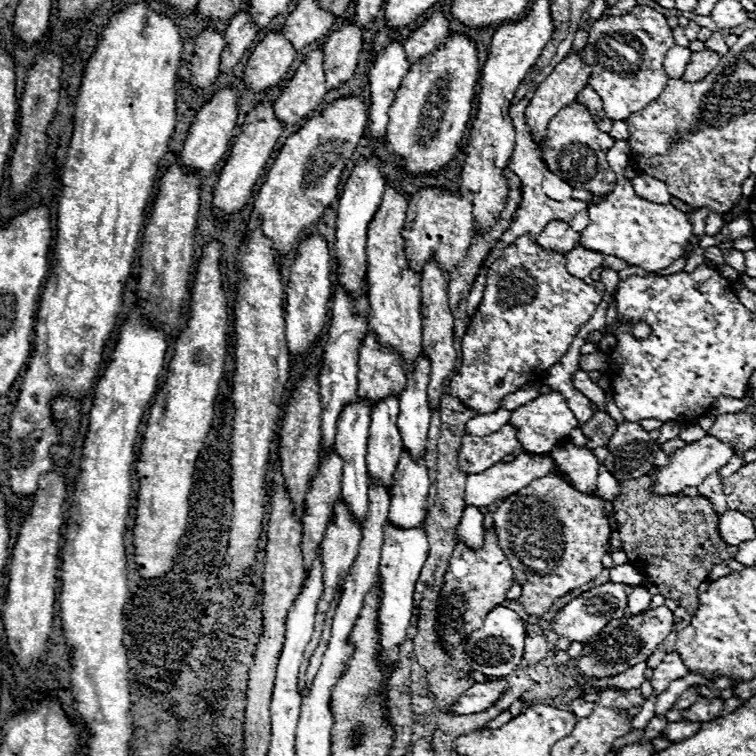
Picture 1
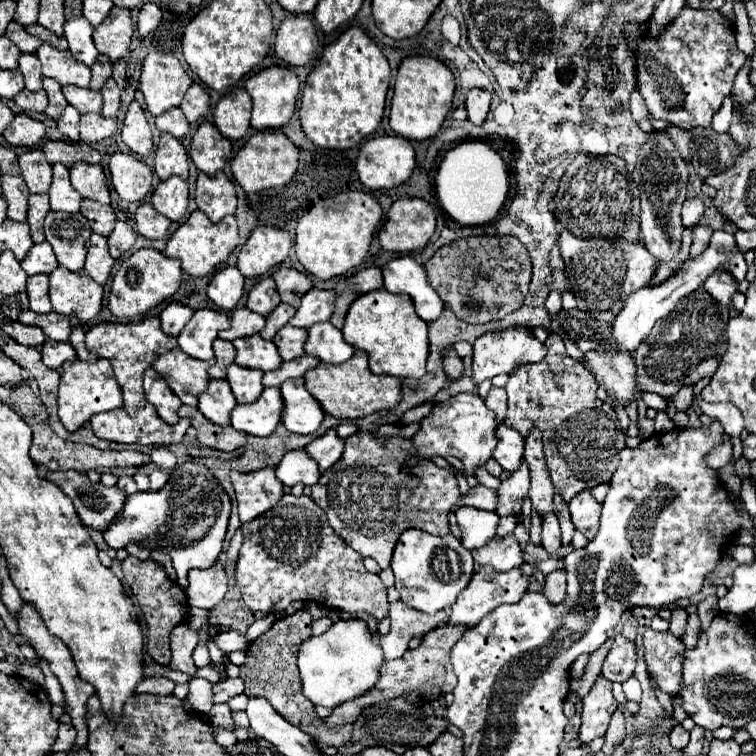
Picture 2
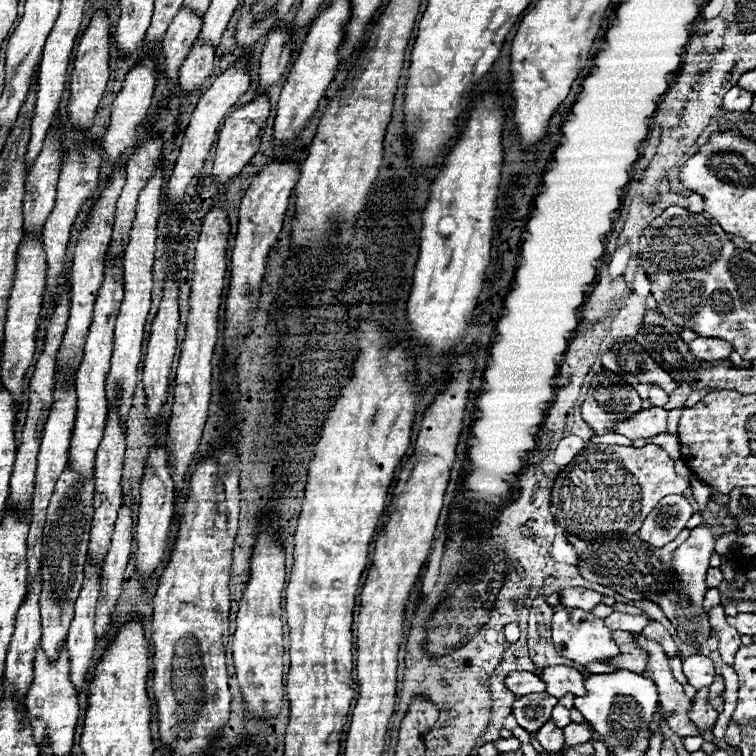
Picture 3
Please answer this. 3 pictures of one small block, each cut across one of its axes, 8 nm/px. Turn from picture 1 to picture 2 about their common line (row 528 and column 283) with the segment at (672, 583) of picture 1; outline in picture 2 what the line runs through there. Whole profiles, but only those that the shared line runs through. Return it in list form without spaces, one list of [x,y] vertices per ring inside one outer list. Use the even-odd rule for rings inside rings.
[[[298,610],[292,616],[284,616],[284,618],[276,620],[274,626],[266,634],[256,638],[246,650],[246,660],[240,666],[240,678],[246,684],[244,694],[248,698],[258,698],[258,696],[266,698],[282,718],[286,718],[290,724],[298,726],[302,732],[310,734],[320,750],[324,750],[328,746],[342,748],[352,736],[352,726],[344,724],[338,728],[328,728],[324,724],[324,720],[316,714],[314,704],[310,700],[306,700],[306,696],[302,694],[296,658],[298,658],[300,644],[304,640],[308,640],[310,636],[312,636],[312,616],[306,610]]]

